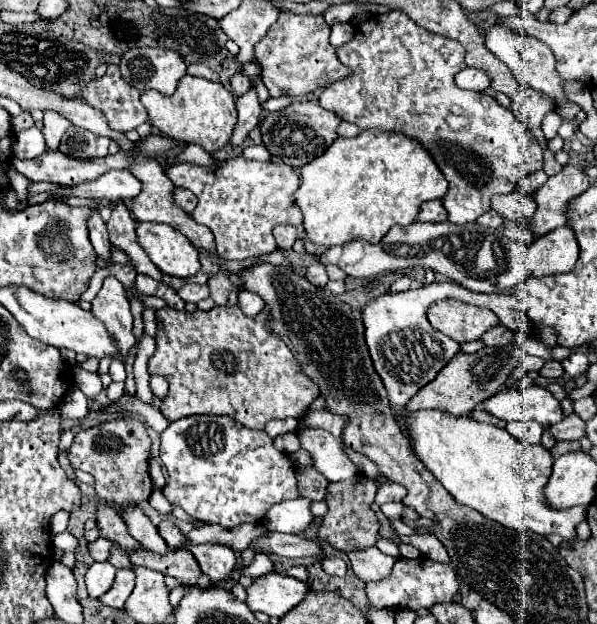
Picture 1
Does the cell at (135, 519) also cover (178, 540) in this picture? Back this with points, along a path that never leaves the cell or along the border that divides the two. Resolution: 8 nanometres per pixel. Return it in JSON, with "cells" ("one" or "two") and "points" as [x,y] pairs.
{"cells":"two","points":[[157,527],[158,531],[160,532],[160,535],[164,538],[164,541],[166,541],[166,543],[169,545],[169,549]]}

